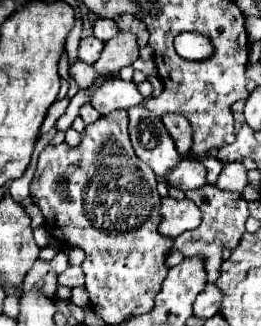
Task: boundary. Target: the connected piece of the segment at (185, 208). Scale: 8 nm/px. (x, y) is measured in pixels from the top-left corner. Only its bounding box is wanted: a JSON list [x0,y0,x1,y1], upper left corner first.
[159,198,201,240]

